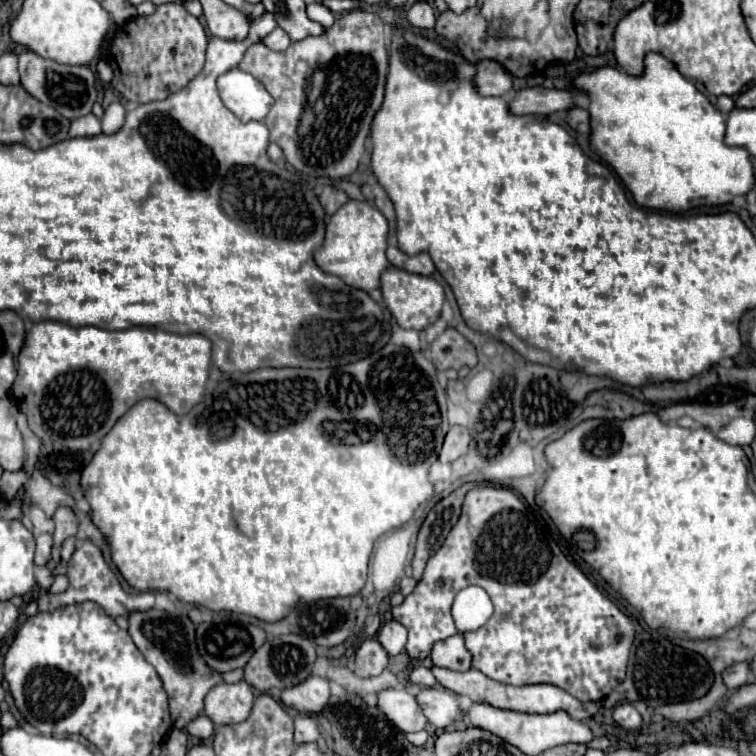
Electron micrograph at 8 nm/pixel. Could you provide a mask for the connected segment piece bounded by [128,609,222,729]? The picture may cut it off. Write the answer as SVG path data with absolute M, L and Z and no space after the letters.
M160 609L134 611L128 615L128 633L144 659L158 671L166 693L170 695L170 713L174 727L186 727L204 709L204 695L222 679L198 655L194 641L194 625L184 613L168 613Z

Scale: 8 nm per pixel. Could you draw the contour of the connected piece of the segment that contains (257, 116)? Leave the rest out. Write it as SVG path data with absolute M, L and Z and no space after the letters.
M238 67L218 77L218 91L222 103L244 123L262 121L274 103L264 85Z

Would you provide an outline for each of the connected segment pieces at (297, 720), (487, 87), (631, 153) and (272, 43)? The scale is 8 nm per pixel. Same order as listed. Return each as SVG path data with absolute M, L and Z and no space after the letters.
M294 715L294 743L310 743L320 735L314 717L310 715Z
M482 59L476 63L474 85L482 97L506 97L512 93L510 73L492 59Z
M648 53L646 59L644 59L644 73L642 75L628 75L624 69L620 67L610 67L610 65L604 65L604 67L598 67L596 71L592 73L580 73L576 79L574 79L574 85L584 91L588 95L588 101L590 101L590 147L594 153L598 153L598 157L602 161L606 161L616 173L618 177L622 179L622 183L628 187L628 191L634 195L634 201L640 205L640 207L646 207L646 209L660 209L660 211L688 211L692 207L700 207L700 205L722 205L722 203L728 203L732 201L736 195L746 195L750 189L752 189L752 183L754 183L754 169L752 169L752 163L750 163L750 155L746 149L742 147L728 147L724 145L724 131L726 131L726 121L722 117L722 113L708 101L706 95L702 95L694 83L690 83L688 79L682 77L682 73L678 71L678 67L674 63L670 63L666 57L662 57L660 53Z
M276 27L272 33L268 33L268 35L262 39L262 43L264 43L266 47L270 47L272 51L284 51L284 49L288 49L288 45L290 45L292 41L288 39L288 35L284 35L284 31L280 31L280 27Z

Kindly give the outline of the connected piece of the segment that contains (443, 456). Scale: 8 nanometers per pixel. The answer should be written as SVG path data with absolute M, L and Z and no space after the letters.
M450 427L446 439L444 439L444 447L440 453L440 461L442 463L450 463L456 461L458 457L462 457L468 451L468 443L470 443L470 433L464 427Z

